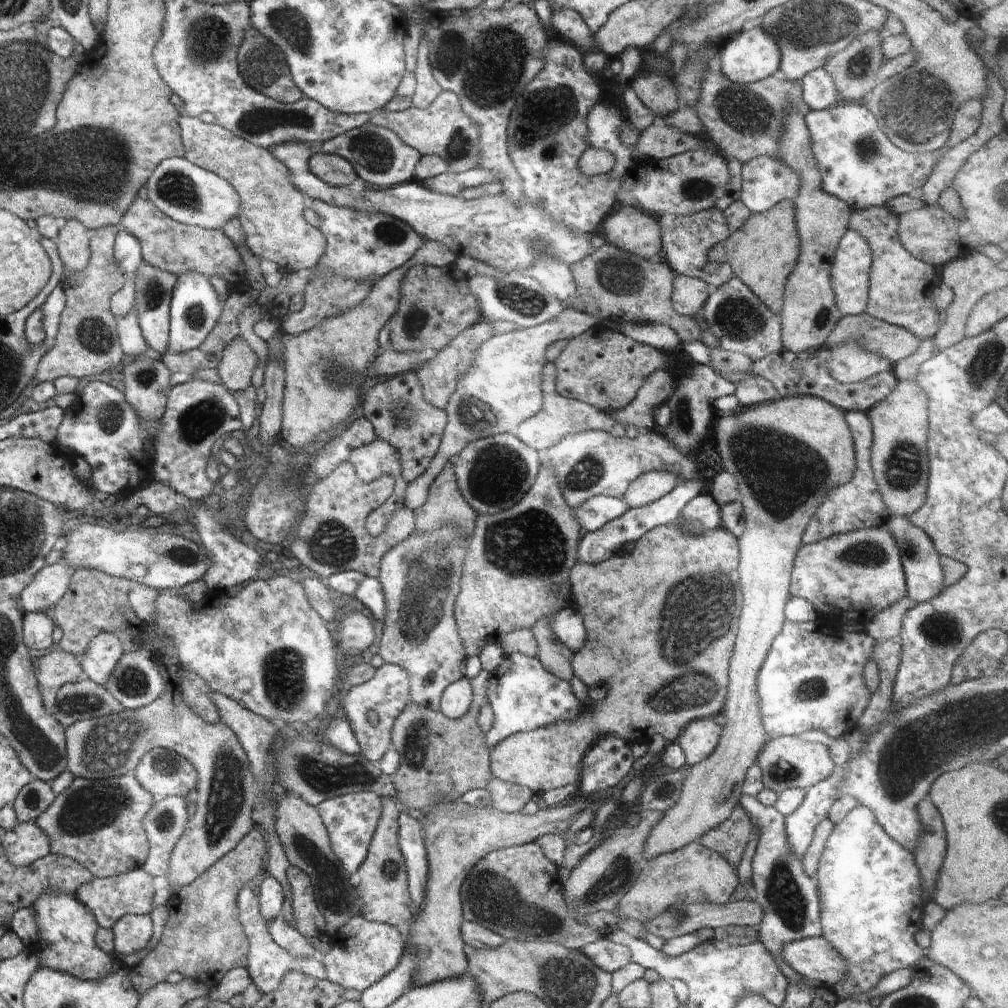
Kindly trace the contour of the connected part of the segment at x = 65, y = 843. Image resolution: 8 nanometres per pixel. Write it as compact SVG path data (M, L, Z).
M132 772L109 779L76 777L70 786L57 795L56 800L35 823L50 839L51 852L70 857L82 863L94 876L113 877L141 867L149 858L149 839L145 831L145 818L153 809L157 798L138 782Z

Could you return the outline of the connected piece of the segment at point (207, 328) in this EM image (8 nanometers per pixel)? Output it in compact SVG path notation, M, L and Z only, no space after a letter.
M196 271L175 274L169 306L169 346L166 353L185 353L198 348L216 326L223 311L223 301L210 283L210 278Z

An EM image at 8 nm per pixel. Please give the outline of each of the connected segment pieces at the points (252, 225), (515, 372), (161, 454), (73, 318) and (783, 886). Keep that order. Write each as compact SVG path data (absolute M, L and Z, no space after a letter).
M179 113L178 122L185 150L184 158L200 168L217 174L229 182L239 194L241 211L238 217L245 232L248 248L257 257L276 262L288 274L300 269L316 270L319 260L327 249L327 240L320 229L306 222L304 213L308 200L292 184L288 169L282 161L276 160L268 149L254 146L218 124L204 123L199 118L184 113Z
M572 308L557 319L536 325L528 330L500 334L483 342L476 352L471 369L457 380L456 390L450 395L445 411L447 423L442 440L430 461L429 467L405 490L405 505L414 512L425 502L434 479L442 472L446 463L452 462L457 454L469 443L500 432L508 432L524 422L526 418L542 410L542 366L547 362L546 349L554 341L568 341L581 335L585 330L598 325L598 318Z
M192 378L188 382L172 386L161 416L161 430L149 480L171 486L171 489L191 501L205 499L214 488L214 482L205 471L211 448L220 436L240 428L240 411L236 400L221 382Z
M110 225L100 227L97 234L89 240L91 246L91 257L88 266L80 272L65 272L61 286L65 291L66 306L61 314L61 322L56 338L56 342L38 363L35 378L38 383L43 381L54 381L59 376L76 376L84 378L102 374L110 368L114 368L122 360L121 342L118 342L118 332L116 332L116 322L112 311L112 298L128 284L129 278L125 276L115 258L115 246L117 232L120 226Z
M742 795L738 805L743 807L760 831L759 844L751 862L752 883L757 892L755 901L764 909L764 916L756 926L759 940L776 958L775 962L786 975L789 984L803 980L809 987L815 988L814 984L790 968L780 956L786 943L822 936L817 883L805 874L802 859L793 853L787 839L785 816L775 806L764 806L756 797L750 795Z

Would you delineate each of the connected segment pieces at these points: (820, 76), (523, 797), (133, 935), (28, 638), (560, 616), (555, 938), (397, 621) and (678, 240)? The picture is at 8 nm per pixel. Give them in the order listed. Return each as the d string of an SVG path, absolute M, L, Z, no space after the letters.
M824 68L814 69L800 79L802 98L810 111L819 111L842 102L831 74Z
M496 777L485 786L492 797L492 808L505 813L520 813L533 793L526 787L498 780Z
M127 914L113 926L114 952L120 955L138 953L152 938L150 915Z
M26 612L23 617L23 638L29 648L46 650L52 646L53 620L44 612Z
M564 607L549 616L554 634L573 652L582 650L586 642L586 628L576 608Z
M534 841L486 854L462 881L460 896L463 941L475 949L495 949L506 942L500 934L510 936L510 932L514 930L516 940L558 943L563 947L579 950L607 973L624 968L631 962L630 948L604 938L604 933L580 924L570 914L563 901L563 881L558 870L559 867L544 855Z
M456 523L440 525L431 531L410 534L386 552L379 564L378 577L386 603L379 655L384 659L384 663L397 664L407 672L410 677L410 701L428 706L432 710L439 710L444 689L466 676L465 666L468 656L457 631L453 608L460 590L467 540L468 536L464 536L460 525Z
M714 206L712 210L694 213L690 216L674 216L672 213L664 213L658 217L658 221L661 226L661 257L671 266L674 273L700 278L709 284L710 289L718 288L734 278L735 272L728 263L720 259L709 258L709 250L716 248L731 233L719 209Z

